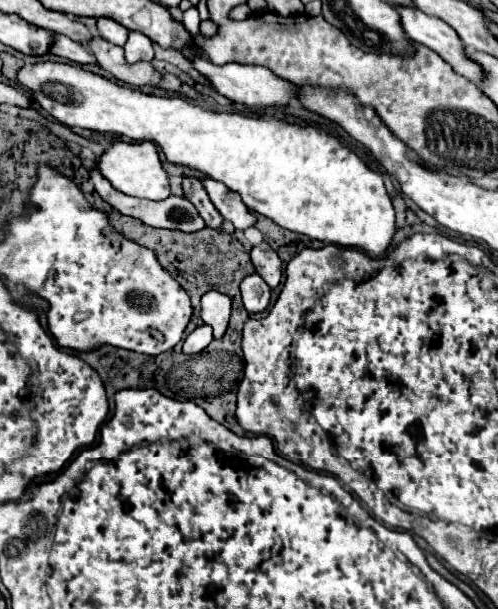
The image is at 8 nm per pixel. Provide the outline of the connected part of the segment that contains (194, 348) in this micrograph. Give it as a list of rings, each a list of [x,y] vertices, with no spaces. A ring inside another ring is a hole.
[[[199,326],[195,328],[183,342],[183,352],[185,354],[199,354],[203,352],[213,340],[213,332],[211,326]]]

